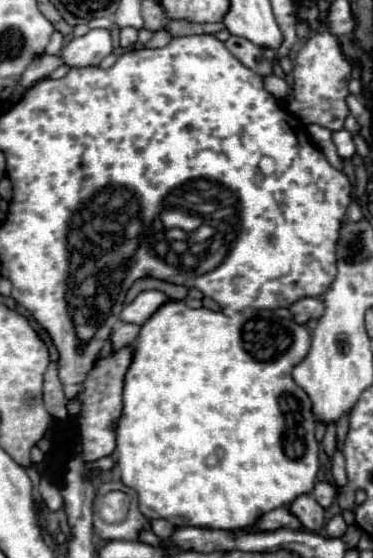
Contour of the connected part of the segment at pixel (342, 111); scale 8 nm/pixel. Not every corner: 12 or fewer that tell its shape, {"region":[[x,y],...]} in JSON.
{"region":[[325,27],[293,55],[289,111],[343,129],[351,65]]}

